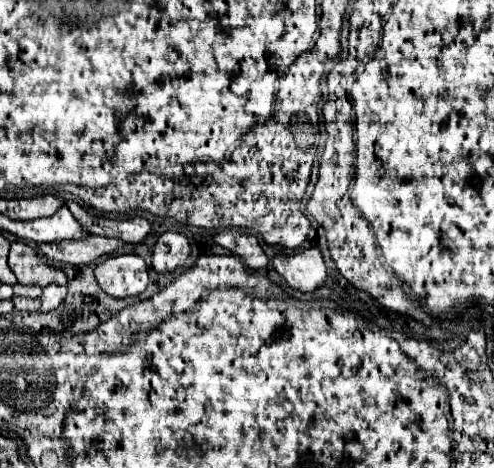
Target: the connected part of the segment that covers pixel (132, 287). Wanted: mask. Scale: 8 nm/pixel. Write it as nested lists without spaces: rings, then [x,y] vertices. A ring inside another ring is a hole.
[[[118,255],[100,261],[94,269],[98,285],[116,299],[140,295],[148,285],[148,267],[138,255]]]

